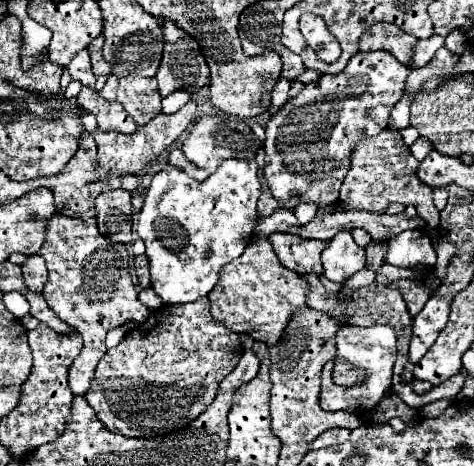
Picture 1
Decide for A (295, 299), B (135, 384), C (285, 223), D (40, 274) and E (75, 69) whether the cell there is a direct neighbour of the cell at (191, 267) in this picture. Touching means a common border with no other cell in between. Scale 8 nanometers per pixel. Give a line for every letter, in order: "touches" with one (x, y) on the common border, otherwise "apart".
A: touches (229, 263)
B: touches (186, 302)
C: touches (255, 227)
D: apart
E: apart

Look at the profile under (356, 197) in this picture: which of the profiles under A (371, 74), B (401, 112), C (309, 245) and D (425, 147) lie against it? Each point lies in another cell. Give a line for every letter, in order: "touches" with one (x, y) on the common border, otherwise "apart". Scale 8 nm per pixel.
A: touches (350, 160)
B: touches (394, 129)
C: apart
D: touches (412, 154)

